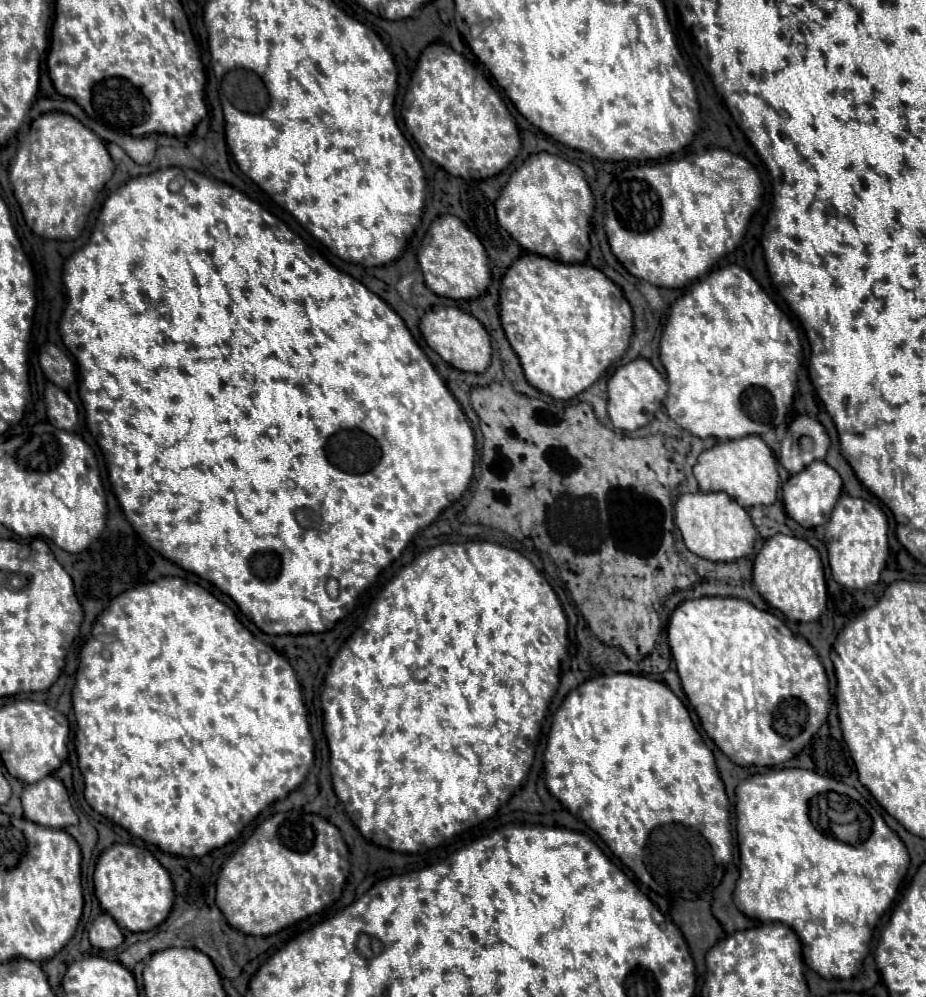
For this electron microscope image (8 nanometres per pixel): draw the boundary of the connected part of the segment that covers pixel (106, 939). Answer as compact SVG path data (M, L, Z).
M102 913L94 919L88 931L88 937L90 937L92 947L98 947L98 949L114 949L124 941L120 927L108 913Z

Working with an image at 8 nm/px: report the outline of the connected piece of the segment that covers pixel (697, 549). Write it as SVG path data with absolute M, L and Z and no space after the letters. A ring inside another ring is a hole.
M684 493L678 497L676 507L676 525L682 533L686 547L698 557L710 561L736 561L740 557L748 557L754 551L756 529L752 525L750 515L744 507L740 507L726 493Z

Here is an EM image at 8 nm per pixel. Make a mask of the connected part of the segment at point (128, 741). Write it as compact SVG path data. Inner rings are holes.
M160 577L148 585L136 585L120 593L120 597L114 597L110 607L98 615L92 637L80 651L76 685L72 689L72 707L78 725L75 744L78 765L86 781L86 801L134 837L158 845L162 851L172 855L202 857L212 849L226 845L240 833L242 825L252 821L264 807L294 791L306 779L306 773L314 763L314 739L306 721L300 683L290 663L270 645L256 639L226 603L216 599L204 587L180 577Z

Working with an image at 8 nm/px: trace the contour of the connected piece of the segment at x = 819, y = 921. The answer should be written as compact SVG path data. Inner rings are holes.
M792 767L792 769L772 769L772 771L766 771L766 773L756 773L756 775L748 777L746 781L738 783L738 787L736 787L736 833L738 833L738 845L740 845L740 876L738 881L736 881L736 889L734 889L734 903L736 903L736 907L746 917L760 919L764 923L780 922L790 925L796 931L796 935L800 937L800 941L802 941L802 929L804 929L804 961L816 973L820 973L824 979L836 979L836 977L838 979L850 979L850 977L854 977L860 971L860 965L862 965L864 955L868 951L872 929L876 927L880 915L886 909L892 907L910 865L910 857L908 857L908 851L906 851L904 843L886 825L882 815L878 811L874 811L868 803L864 803L864 797L854 787L850 787L850 785L846 785L842 781L836 781L836 779L830 779L830 777L822 777L816 771L808 771L808 769L796 769L796 767ZM824 791L836 791L840 795L846 795L846 797L850 797L852 801L856 801L862 807L862 813L858 813L856 819L850 821L850 829L828 829L828 837L822 835L812 825L810 815L808 815L810 799L814 795L818 795L818 793L824 793Z

